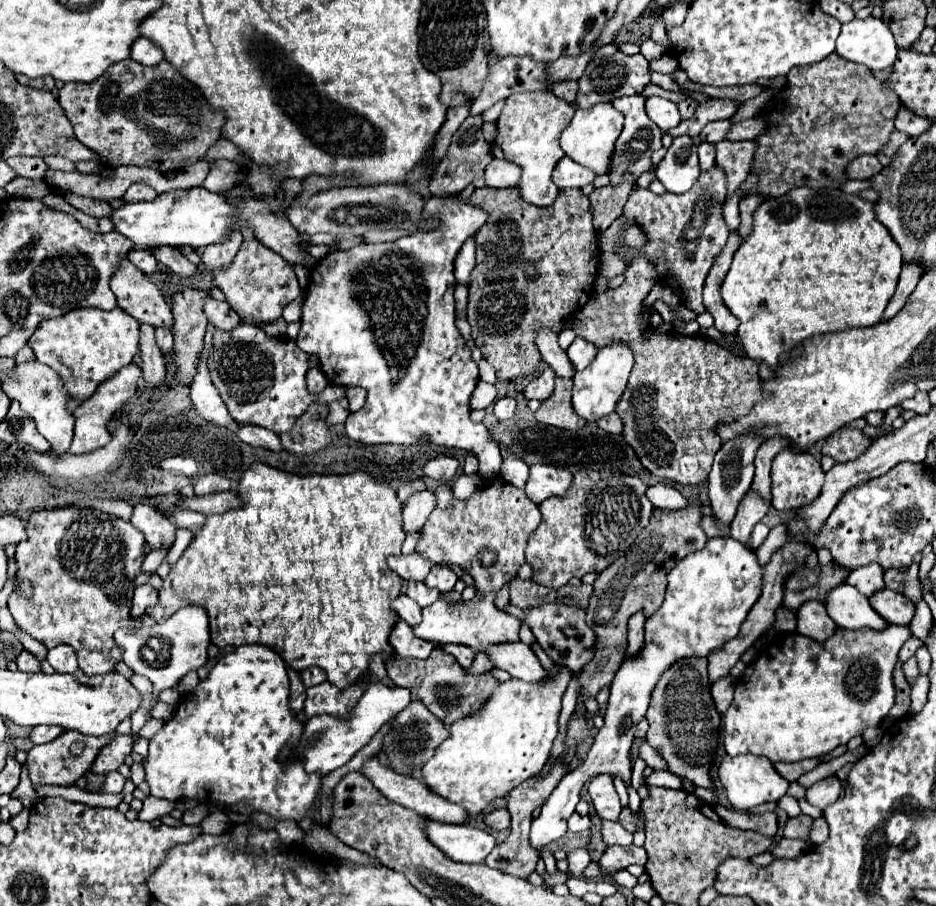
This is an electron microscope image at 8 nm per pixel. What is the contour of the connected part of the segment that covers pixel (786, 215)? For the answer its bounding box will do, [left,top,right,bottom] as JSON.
[721,187,901,369]

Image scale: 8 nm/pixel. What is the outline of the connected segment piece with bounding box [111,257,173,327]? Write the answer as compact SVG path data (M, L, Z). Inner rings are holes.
M127 257L111 277L111 291L117 297L117 305L137 321L151 323L153 327L173 325L171 307L161 291L149 281L149 277L145 277L145 273L141 273L141 269L135 269Z

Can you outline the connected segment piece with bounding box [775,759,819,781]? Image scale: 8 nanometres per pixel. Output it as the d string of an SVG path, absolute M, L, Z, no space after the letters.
M803 759L799 763L775 763L775 771L781 777L785 777L787 781L797 781L803 773L811 771L817 763L819 763L819 759Z

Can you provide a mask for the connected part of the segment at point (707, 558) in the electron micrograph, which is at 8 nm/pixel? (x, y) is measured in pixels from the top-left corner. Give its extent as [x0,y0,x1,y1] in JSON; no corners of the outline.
[531,537,761,849]

